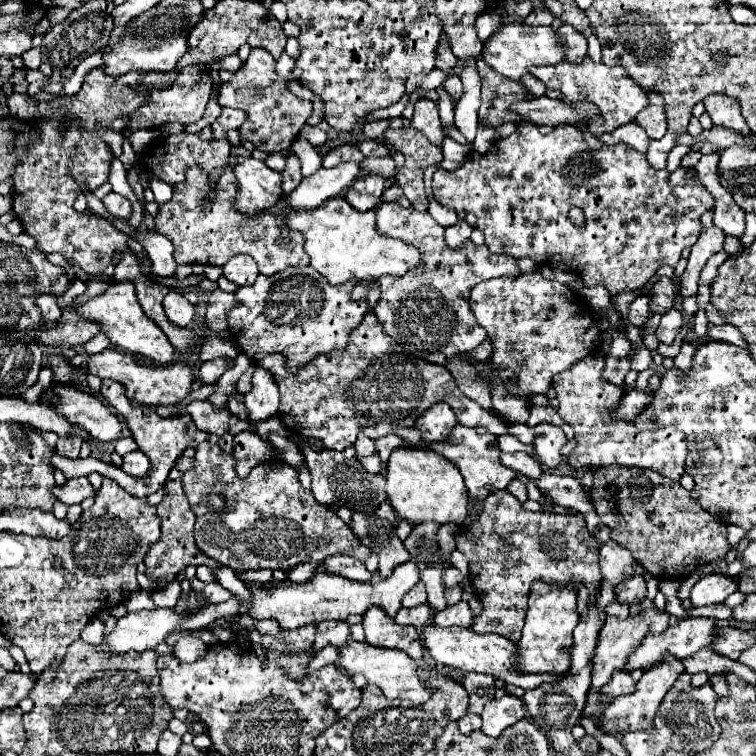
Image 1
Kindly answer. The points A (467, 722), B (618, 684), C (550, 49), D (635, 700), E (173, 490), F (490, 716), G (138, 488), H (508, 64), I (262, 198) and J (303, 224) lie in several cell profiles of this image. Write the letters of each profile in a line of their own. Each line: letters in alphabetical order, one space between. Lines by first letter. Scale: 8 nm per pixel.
A
B
C H
D
E
F
G
I
J

